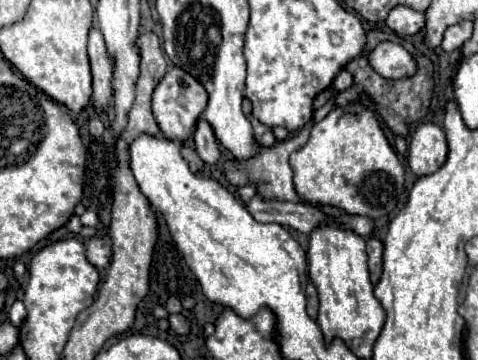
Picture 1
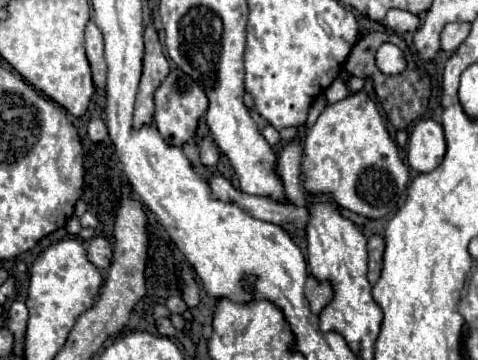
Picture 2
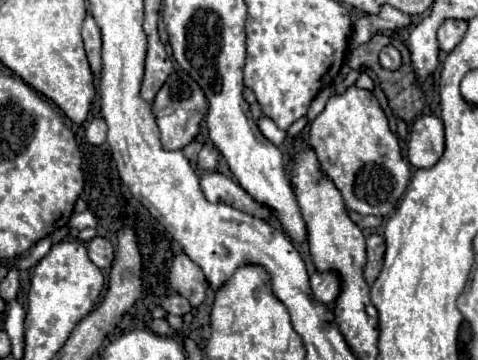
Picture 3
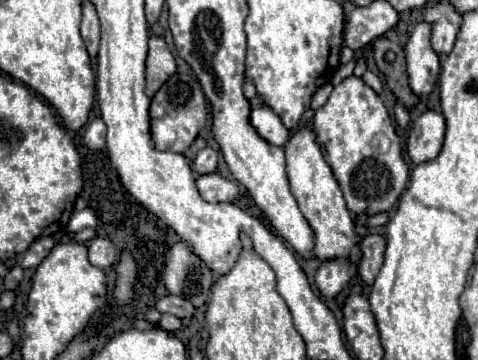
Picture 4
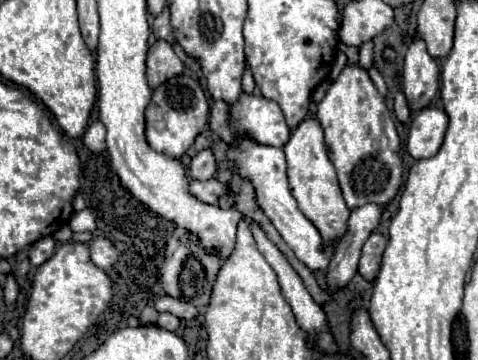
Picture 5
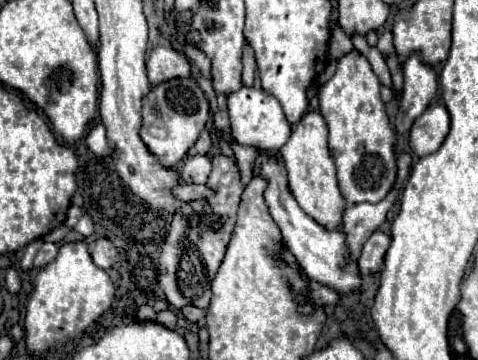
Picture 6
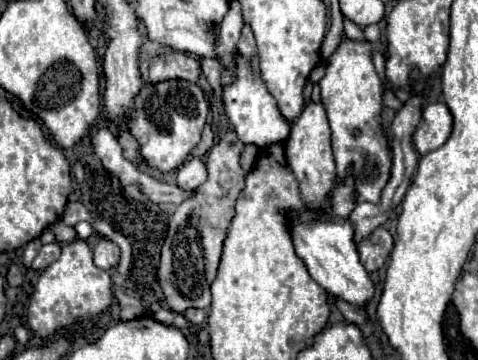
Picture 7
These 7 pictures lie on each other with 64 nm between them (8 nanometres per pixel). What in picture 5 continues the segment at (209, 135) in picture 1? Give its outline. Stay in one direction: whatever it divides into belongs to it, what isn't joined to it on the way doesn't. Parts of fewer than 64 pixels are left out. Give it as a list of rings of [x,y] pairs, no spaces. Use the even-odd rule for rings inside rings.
[[[202,150],[190,160],[188,176],[192,180],[210,180],[214,176],[214,172],[216,172],[216,160],[210,150]]]

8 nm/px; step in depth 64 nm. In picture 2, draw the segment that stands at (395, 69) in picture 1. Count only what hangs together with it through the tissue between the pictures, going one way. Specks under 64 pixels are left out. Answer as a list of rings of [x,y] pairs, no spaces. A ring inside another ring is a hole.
[[[384,43],[377,51],[376,64],[384,74],[396,74],[404,70],[404,54],[392,43]]]

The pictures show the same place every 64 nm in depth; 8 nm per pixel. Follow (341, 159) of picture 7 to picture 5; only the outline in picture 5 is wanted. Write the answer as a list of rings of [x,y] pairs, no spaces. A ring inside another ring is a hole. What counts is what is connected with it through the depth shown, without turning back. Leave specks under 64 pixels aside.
[[[346,64],[338,80],[330,84],[320,100],[316,118],[324,128],[328,156],[338,172],[340,190],[348,208],[358,208],[368,202],[388,204],[402,184],[404,168],[398,156],[400,138],[368,70],[358,64]]]

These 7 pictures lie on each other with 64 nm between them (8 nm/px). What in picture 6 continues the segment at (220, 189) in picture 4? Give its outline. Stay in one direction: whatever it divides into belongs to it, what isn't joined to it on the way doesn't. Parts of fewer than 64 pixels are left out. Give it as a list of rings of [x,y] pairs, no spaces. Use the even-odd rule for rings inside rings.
[[[178,184],[172,190],[174,198],[178,198],[180,202],[192,202],[192,200],[204,200],[208,196],[212,196],[212,192],[208,192],[206,186],[202,184]]]

